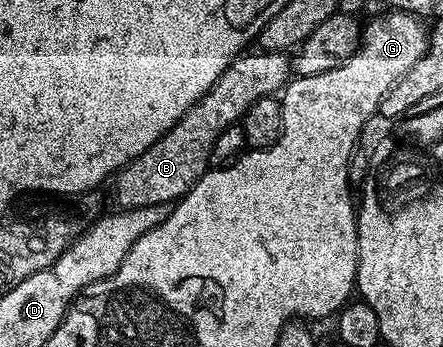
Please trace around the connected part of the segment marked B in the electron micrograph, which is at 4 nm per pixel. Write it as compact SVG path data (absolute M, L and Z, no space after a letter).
M255 51L237 56L218 82L210 86L206 95L171 130L162 134L150 150L115 173L116 200L121 209L171 205L179 200L209 171L210 150L218 134L222 134L226 126L241 123L246 110L250 110L258 98L276 96L285 87L290 76L289 57L283 52Z

